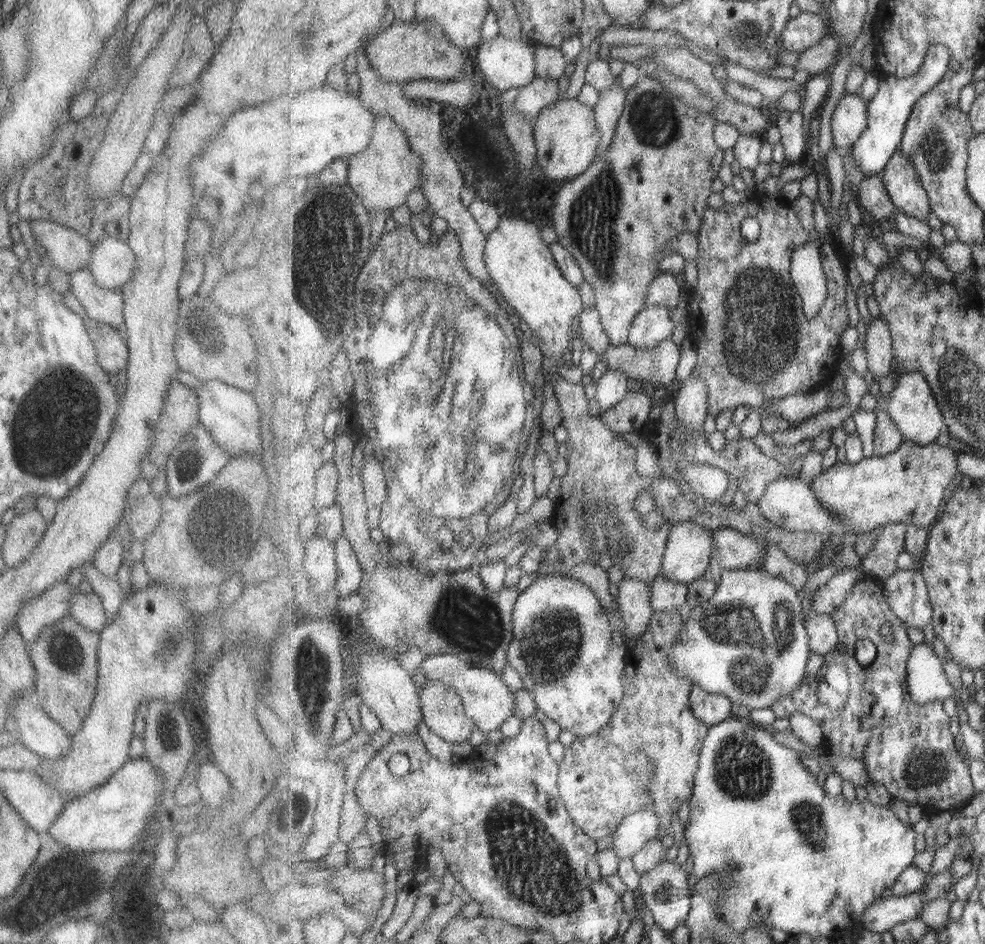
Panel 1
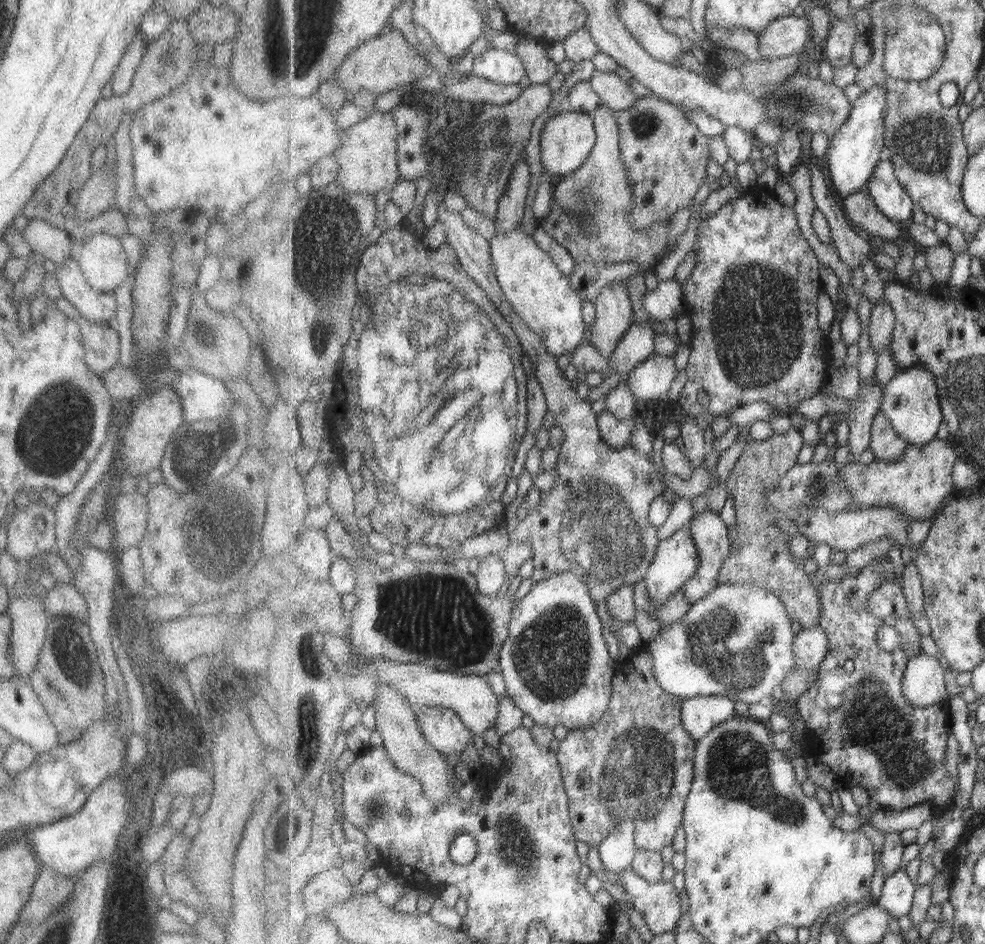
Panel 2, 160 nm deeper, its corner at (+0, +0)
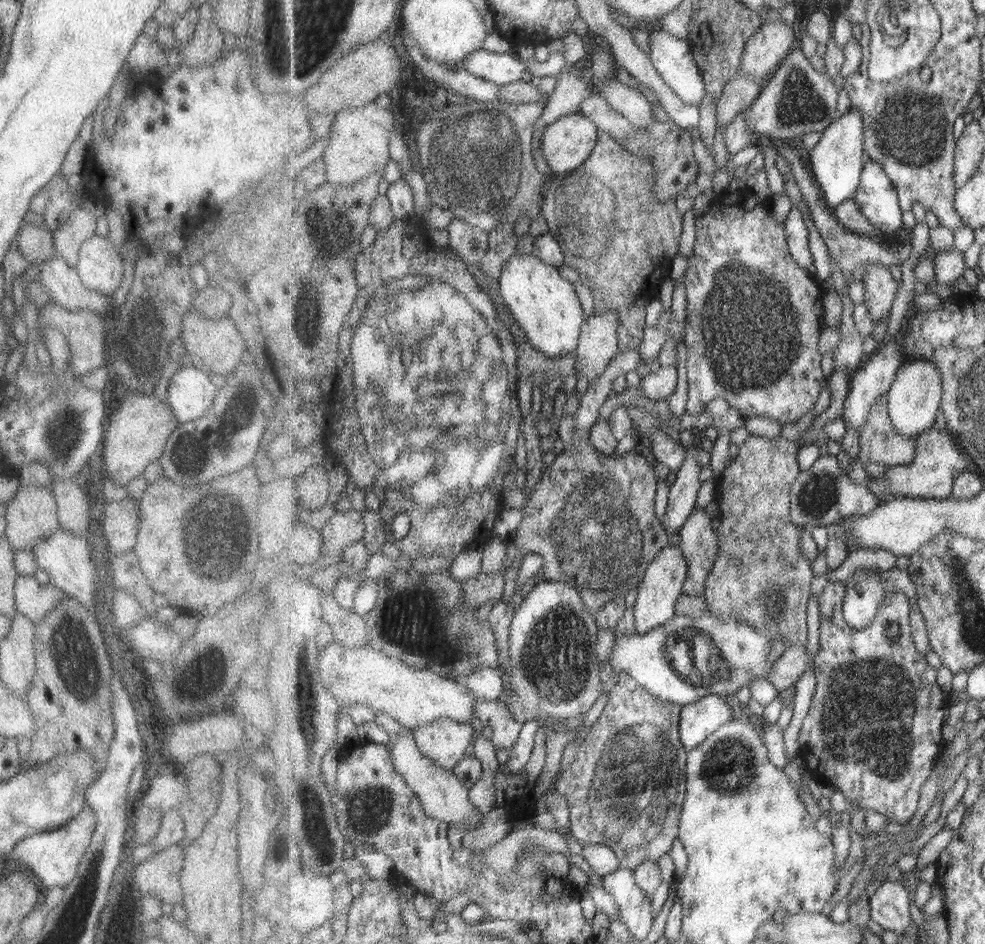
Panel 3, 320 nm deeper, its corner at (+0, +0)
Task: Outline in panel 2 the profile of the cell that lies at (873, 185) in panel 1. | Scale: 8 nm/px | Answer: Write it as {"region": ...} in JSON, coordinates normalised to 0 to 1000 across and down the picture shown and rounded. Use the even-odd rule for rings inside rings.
{"region":[[[877,199],[872,204],[859,209],[856,220],[865,239],[883,252],[910,254],[917,248],[919,238],[905,234],[894,226],[888,213],[882,207],[882,200]]]}

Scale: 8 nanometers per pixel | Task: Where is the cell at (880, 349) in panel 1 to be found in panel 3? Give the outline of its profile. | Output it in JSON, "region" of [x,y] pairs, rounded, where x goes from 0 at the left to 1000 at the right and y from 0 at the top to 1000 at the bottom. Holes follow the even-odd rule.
{"region":[[[892,279],[879,280],[879,289],[875,298],[880,309],[877,325],[884,331],[888,342],[903,341],[905,324],[914,299],[909,299],[907,288],[902,282]]]}

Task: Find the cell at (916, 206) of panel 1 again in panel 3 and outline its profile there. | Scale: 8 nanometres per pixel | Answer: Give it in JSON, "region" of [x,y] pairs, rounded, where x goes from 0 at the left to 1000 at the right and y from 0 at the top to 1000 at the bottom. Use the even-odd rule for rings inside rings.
{"region":[[[880,171],[876,178],[875,192],[868,206],[874,226],[895,247],[918,242],[916,216],[912,199],[894,174]]]}

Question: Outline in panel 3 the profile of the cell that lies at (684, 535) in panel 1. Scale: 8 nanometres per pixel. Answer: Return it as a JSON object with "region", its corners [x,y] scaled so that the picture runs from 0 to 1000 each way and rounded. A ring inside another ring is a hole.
{"region":[[[677,578],[665,590],[657,601],[655,612],[648,621],[648,630],[643,643],[646,671],[659,672],[686,654],[688,636],[694,629],[698,604],[699,600],[691,578]]]}

